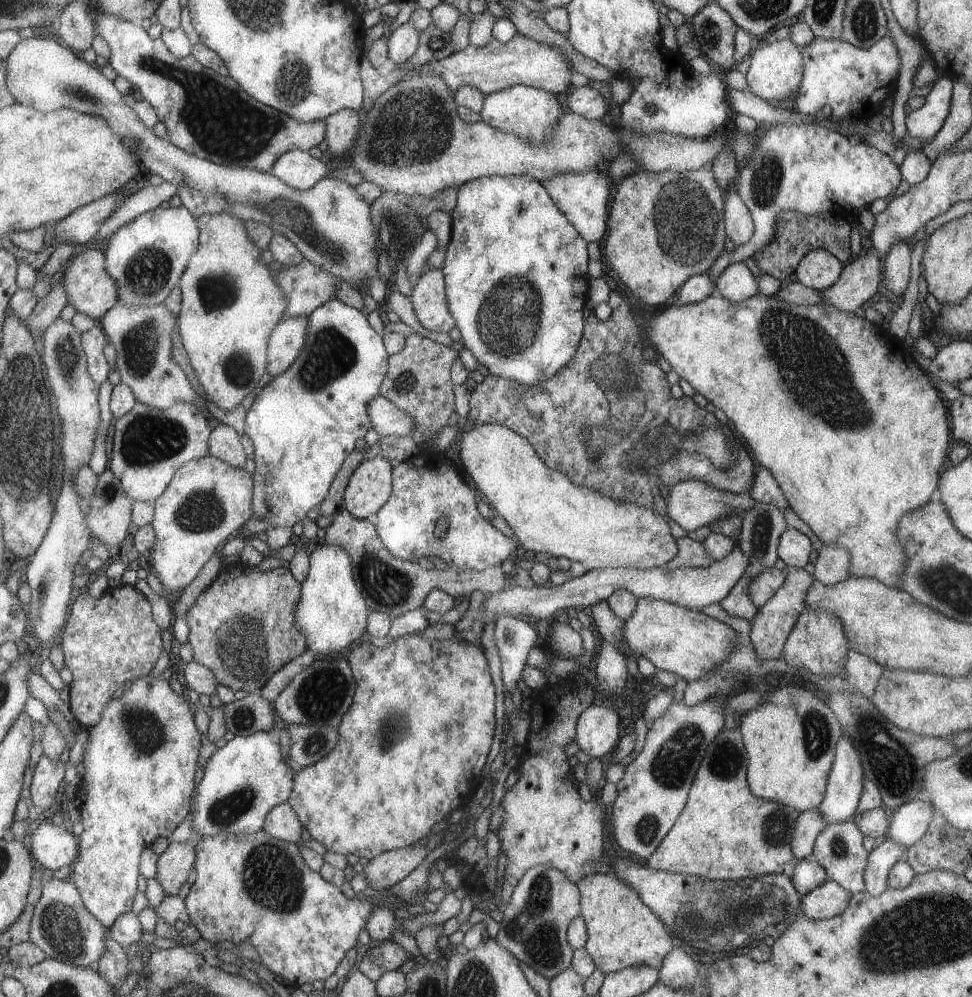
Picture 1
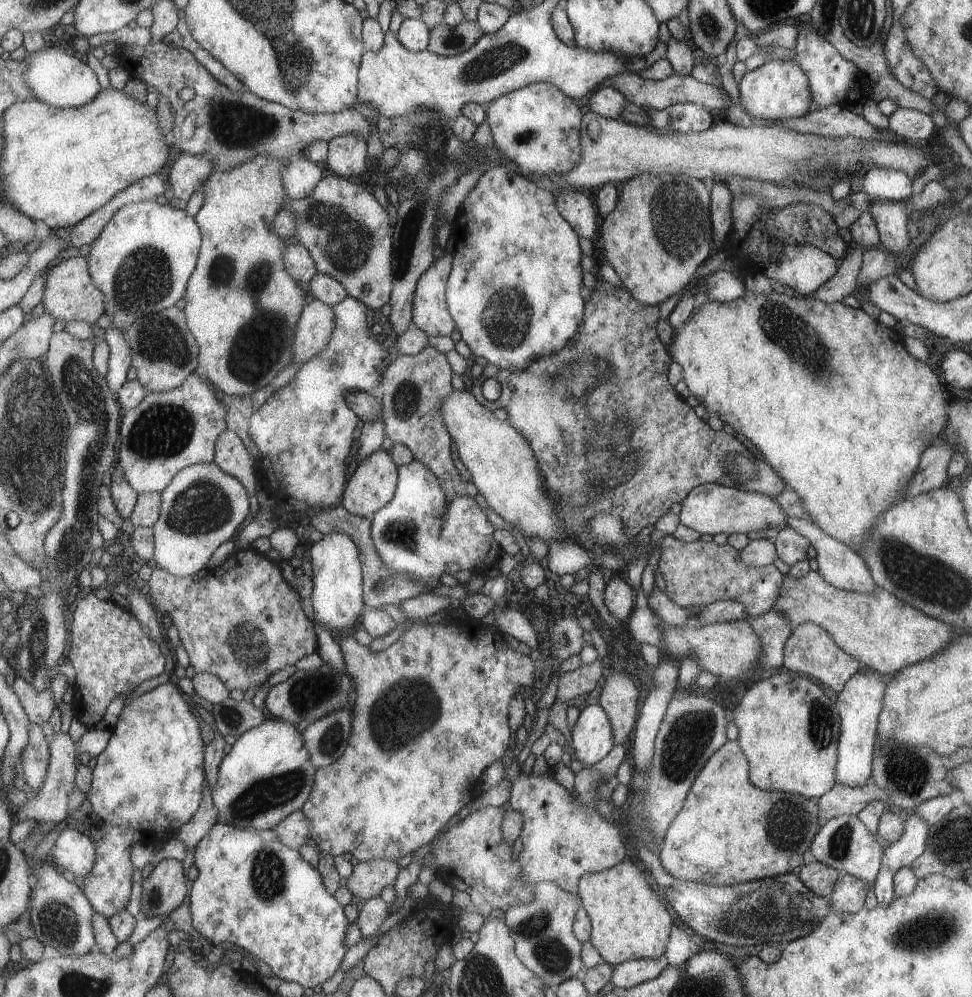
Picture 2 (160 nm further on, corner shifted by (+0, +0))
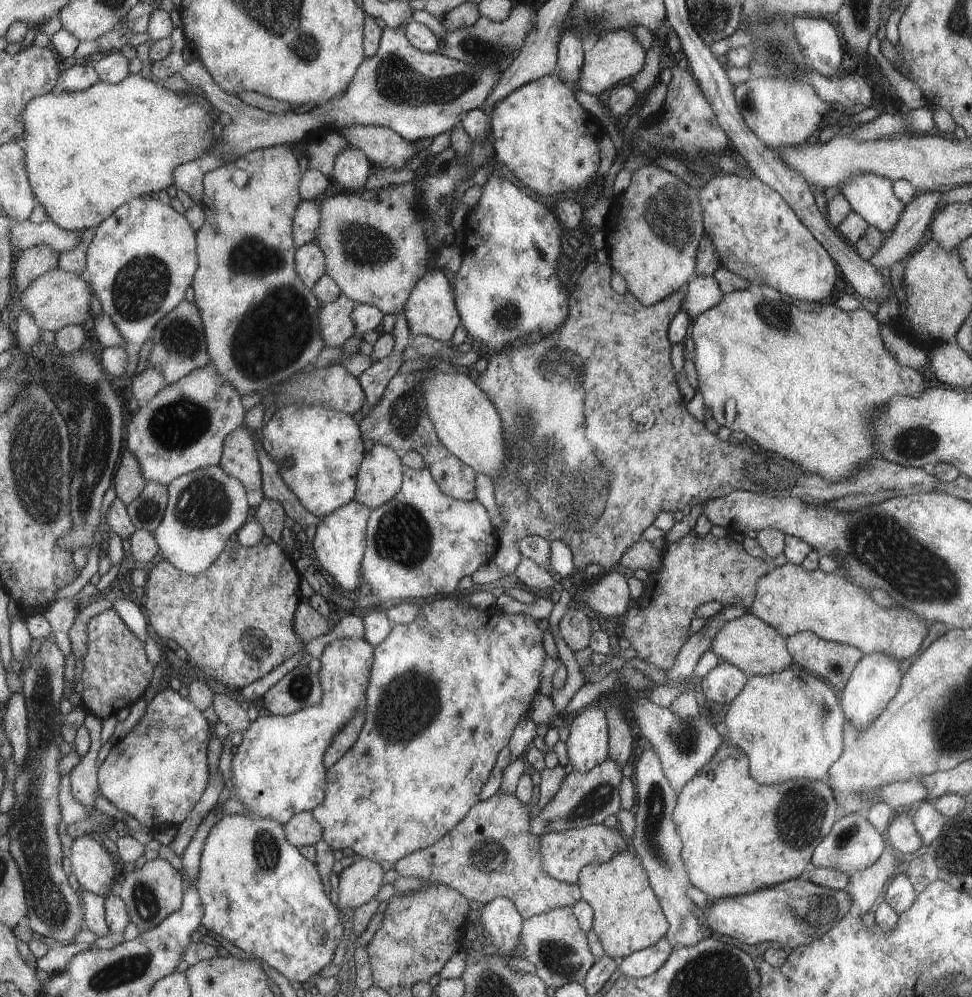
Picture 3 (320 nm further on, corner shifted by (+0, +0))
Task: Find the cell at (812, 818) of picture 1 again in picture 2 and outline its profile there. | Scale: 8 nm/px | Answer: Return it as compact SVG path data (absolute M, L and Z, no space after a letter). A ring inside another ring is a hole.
M869 778L863 786L857 788L849 788L849 786L834 786L822 797L817 798L818 803L818 825L821 826L837 816L841 815L857 815L859 810L863 810L867 806L867 802L871 800L887 800L887 792L879 786L873 784L873 780Z

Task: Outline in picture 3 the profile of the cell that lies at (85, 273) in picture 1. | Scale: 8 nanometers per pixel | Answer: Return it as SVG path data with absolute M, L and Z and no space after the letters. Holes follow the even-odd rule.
M55 268L37 278L25 292L20 302L23 308L33 312L41 331L50 330L58 333L68 325L82 325L91 314L91 295L95 296L92 283L84 274L75 274L63 268Z

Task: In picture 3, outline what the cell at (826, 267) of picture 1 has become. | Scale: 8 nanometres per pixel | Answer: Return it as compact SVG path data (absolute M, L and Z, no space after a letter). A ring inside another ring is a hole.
M725 173L707 181L703 188L698 190L698 196L702 202L705 237L711 240L715 248L720 267L749 282L751 289L771 286L773 290L790 299L819 303L829 295L837 280L835 264L831 262L826 248L811 235L777 191L754 177L747 180Z

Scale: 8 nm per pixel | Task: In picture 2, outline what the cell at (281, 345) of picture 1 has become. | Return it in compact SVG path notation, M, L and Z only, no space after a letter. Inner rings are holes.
M321 300L305 302L291 338L291 363L303 363L317 354L333 330L333 310Z

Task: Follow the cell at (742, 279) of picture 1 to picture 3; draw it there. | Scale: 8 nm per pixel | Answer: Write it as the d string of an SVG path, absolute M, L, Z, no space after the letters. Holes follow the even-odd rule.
M696 275L689 281L686 296L683 298L682 310L691 320L699 317L705 310L715 306L723 298L723 293L713 276Z

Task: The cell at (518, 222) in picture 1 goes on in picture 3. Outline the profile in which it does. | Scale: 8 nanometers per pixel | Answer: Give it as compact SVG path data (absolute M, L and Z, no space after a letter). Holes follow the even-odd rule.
M497 174L497 176L491 176L487 178L485 184L483 184L483 190L481 190L481 196L477 198L477 202L472 208L469 208L465 215L462 227L459 228L461 232L461 262L460 266L454 274L454 294L455 294L455 306L458 307L458 316L461 320L464 330L467 335L471 337L475 342L481 342L481 344L487 347L487 350L493 350L493 352L499 352L501 349L505 349L510 345L519 343L523 340L528 341L530 339L537 339L547 336L547 334L554 333L559 326L563 326L563 322L570 316L570 302L567 302L567 296L565 296L565 290L561 288L557 276L555 276L555 270L561 269L561 265L558 263L558 257L561 255L560 237L566 236L563 232L563 227L560 224L557 216L550 212L542 203L532 200L529 196L525 195L518 187L513 185L503 176Z

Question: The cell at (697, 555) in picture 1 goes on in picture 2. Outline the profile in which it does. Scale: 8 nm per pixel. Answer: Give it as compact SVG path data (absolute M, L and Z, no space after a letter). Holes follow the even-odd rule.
M664 535L659 543L661 550L656 571L665 580L665 595L677 606L703 607L721 599L737 600L743 604L747 617L753 619L770 610L780 597L785 576L773 565L745 566L739 560L739 552L728 543L681 542L671 535Z

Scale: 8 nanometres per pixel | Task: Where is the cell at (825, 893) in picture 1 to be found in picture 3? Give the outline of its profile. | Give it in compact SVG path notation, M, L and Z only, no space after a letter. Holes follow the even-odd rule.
M885 845L877 861L864 870L852 873L845 886L851 898L853 915L863 915L871 908L874 900L884 891L885 881L893 876L899 855L890 846Z

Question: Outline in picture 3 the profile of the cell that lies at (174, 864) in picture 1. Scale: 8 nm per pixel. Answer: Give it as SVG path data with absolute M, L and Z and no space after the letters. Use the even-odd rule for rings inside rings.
M158 857L146 861L139 870L128 870L122 874L117 895L125 900L131 916L131 925L134 925L136 930L141 930L141 932L149 930L149 928L159 925L159 922L162 922L163 918L169 914L179 910L179 906L182 906L181 894L184 894L181 890L179 874L180 872L173 870L173 866L167 860Z

